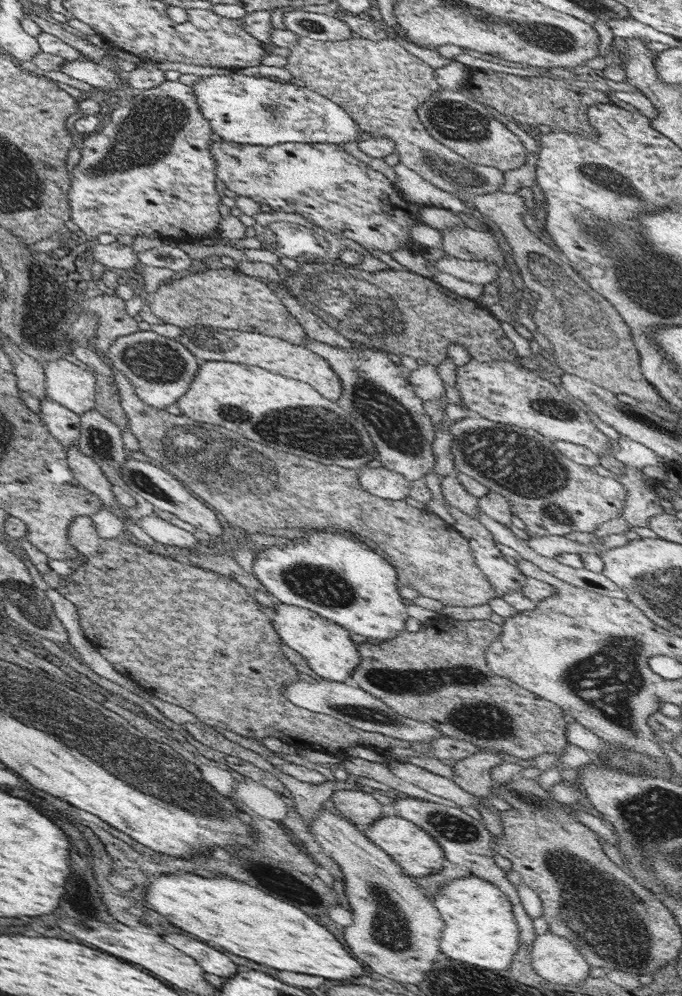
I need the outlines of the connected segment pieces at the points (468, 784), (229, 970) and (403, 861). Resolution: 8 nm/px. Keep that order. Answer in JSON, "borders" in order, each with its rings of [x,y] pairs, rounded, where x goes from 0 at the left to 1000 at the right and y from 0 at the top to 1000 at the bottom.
{"borders":[[[[704,752],[704,755],[664,766],[666,780],[661,782],[698,801],[720,801],[723,782],[718,773],[742,763],[730,753]]],[[[246,937],[238,943],[290,966],[296,974],[305,976],[305,978],[317,978],[317,980],[331,983],[349,976],[349,970],[334,960],[328,960],[326,956],[302,950],[299,946],[282,944],[282,940],[274,937]]],[[[573,818],[569,821],[560,819],[550,827],[537,830],[532,837],[541,845],[560,851],[589,871],[594,880],[609,883],[625,881],[651,871],[654,861],[648,850],[628,838],[628,835],[622,835],[598,823],[585,821],[584,818]]]]}

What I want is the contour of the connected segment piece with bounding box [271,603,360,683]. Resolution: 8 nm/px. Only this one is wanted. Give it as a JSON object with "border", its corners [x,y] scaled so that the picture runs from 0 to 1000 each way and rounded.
{"border":[[[405,606],[402,611],[405,618],[397,627],[412,643],[438,655],[463,677],[485,684],[515,686],[513,679],[519,671],[528,667],[528,658],[507,631],[428,606]]]}

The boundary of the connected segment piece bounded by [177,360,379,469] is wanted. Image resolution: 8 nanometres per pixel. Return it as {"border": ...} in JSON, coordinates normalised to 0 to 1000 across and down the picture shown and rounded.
{"border":[[[326,361],[293,364],[295,369],[276,390],[277,394],[260,405],[265,415],[273,419],[295,425],[328,428],[367,440],[368,443],[384,444],[387,448],[396,448],[408,454],[422,454],[468,466],[525,471],[556,460],[551,447],[534,427],[504,413],[493,403],[479,402],[453,386],[375,367]]]}

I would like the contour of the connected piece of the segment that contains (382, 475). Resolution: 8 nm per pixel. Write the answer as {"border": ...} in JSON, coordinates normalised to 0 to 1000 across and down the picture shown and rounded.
{"border":[[[540,470],[525,480],[531,490],[543,496],[575,502],[592,502],[600,498],[603,485],[566,470]]]}

